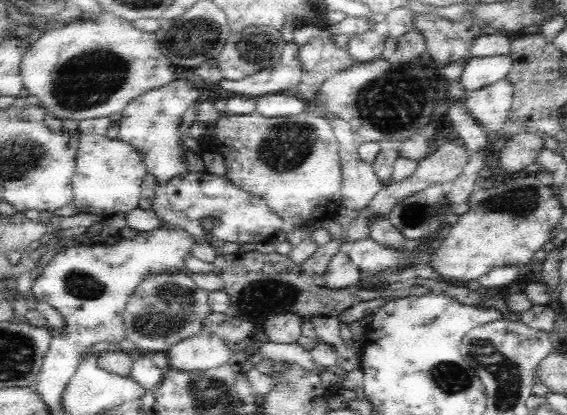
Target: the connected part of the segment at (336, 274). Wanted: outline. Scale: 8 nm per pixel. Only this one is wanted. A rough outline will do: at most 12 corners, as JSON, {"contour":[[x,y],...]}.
{"contour":[[345,250],[325,269],[325,287],[344,289],[362,282],[359,267]]}

